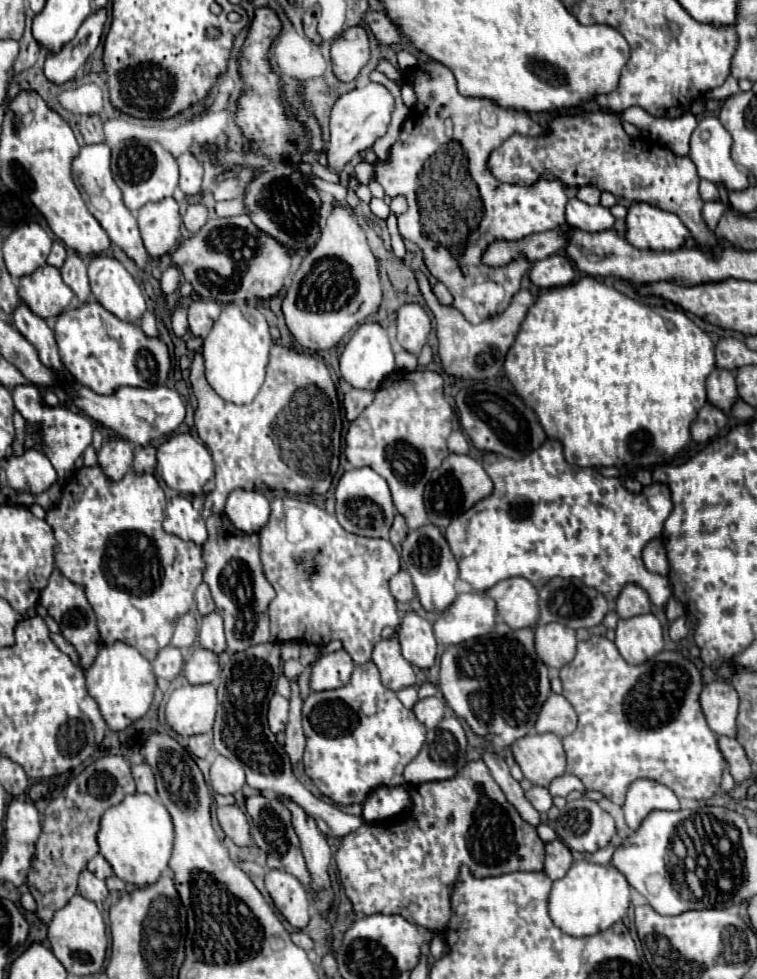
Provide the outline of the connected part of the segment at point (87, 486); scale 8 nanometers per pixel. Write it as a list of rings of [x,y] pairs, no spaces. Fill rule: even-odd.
[[[95,465],[81,467],[75,473],[73,483],[63,489],[59,503],[49,509],[45,517],[57,539],[55,563],[65,577],[85,587],[103,643],[129,643],[131,647],[137,647],[137,651],[141,651],[141,655],[145,655],[149,661],[155,659],[159,649],[169,645],[177,617],[191,611],[195,603],[195,591],[201,585],[205,571],[201,545],[181,541],[179,537],[163,531],[161,523],[165,503],[165,493],[153,473],[139,475],[129,469],[121,481],[111,481],[105,477],[103,469]]]

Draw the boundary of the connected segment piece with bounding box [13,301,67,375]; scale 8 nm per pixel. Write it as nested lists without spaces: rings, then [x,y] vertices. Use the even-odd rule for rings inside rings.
[[[23,301],[15,307],[13,311],[13,325],[19,329],[19,333],[37,349],[39,359],[43,365],[67,375],[59,353],[57,353],[57,343],[53,337],[53,331],[47,327],[45,319],[35,315]]]

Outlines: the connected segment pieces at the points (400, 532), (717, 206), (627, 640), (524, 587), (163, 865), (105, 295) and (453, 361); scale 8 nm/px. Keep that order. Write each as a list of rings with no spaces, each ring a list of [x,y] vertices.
[[[397,513],[395,515],[395,523],[393,523],[393,527],[391,527],[391,543],[393,545],[401,545],[403,543],[403,539],[405,539],[405,535],[407,535],[407,523],[405,523],[405,519]]]
[[[717,201],[717,203],[705,203],[705,207],[703,207],[703,219],[705,219],[707,227],[715,229],[715,225],[719,223],[719,219],[721,219],[723,213],[725,213],[725,205],[721,201]]]
[[[653,613],[621,619],[615,633],[615,645],[627,663],[645,663],[645,659],[661,653],[665,645],[661,623]]]
[[[511,577],[487,591],[495,603],[499,617],[511,629],[533,629],[539,623],[539,591],[525,577]]]
[[[133,793],[103,813],[97,843],[99,853],[109,861],[119,879],[131,885],[149,885],[167,869],[173,847],[173,823],[161,801],[145,793]]]
[[[93,257],[89,263],[89,283],[95,299],[123,321],[139,323],[147,311],[139,285],[113,257]]]
[[[415,269],[413,273],[415,273],[415,279],[419,283],[419,289],[421,289],[429,309],[433,311],[433,315],[437,319],[439,357],[441,357],[443,369],[447,373],[451,373],[455,377],[463,377],[463,379],[491,379],[491,377],[495,377],[499,373],[499,369],[503,367],[505,355],[507,355],[509,347],[513,345],[513,339],[517,337],[517,331],[521,329],[521,323],[523,323],[529,307],[533,305],[535,295],[531,295],[531,291],[527,291],[527,289],[519,289],[503,313],[499,313],[491,319],[485,319],[479,325],[473,325],[453,305],[441,305],[437,301],[437,297],[431,291],[429,279],[425,277],[423,271]]]

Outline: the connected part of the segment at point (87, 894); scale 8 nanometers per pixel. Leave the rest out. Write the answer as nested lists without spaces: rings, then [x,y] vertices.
[[[83,871],[81,873],[81,877],[79,877],[79,893],[85,897],[85,899],[89,899],[89,901],[93,901],[93,903],[97,903],[97,905],[101,905],[105,899],[107,899],[107,895],[109,895],[109,891],[107,891],[107,885],[105,885],[105,881],[101,881],[101,879],[97,879],[91,871]]]

